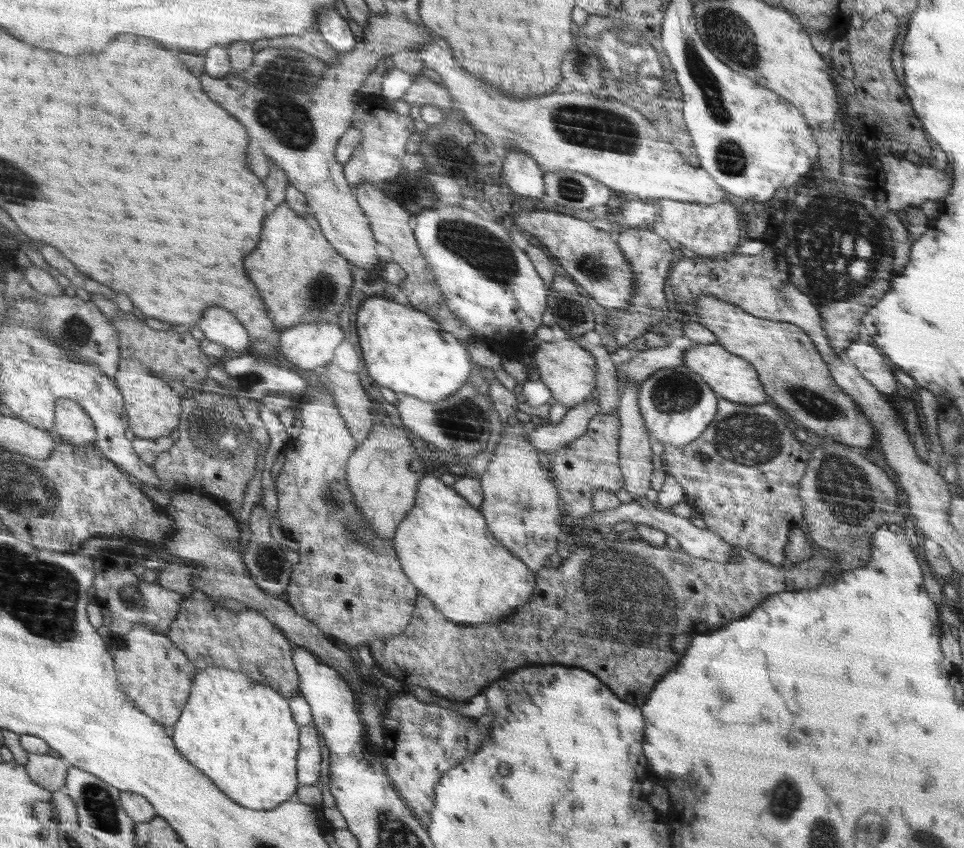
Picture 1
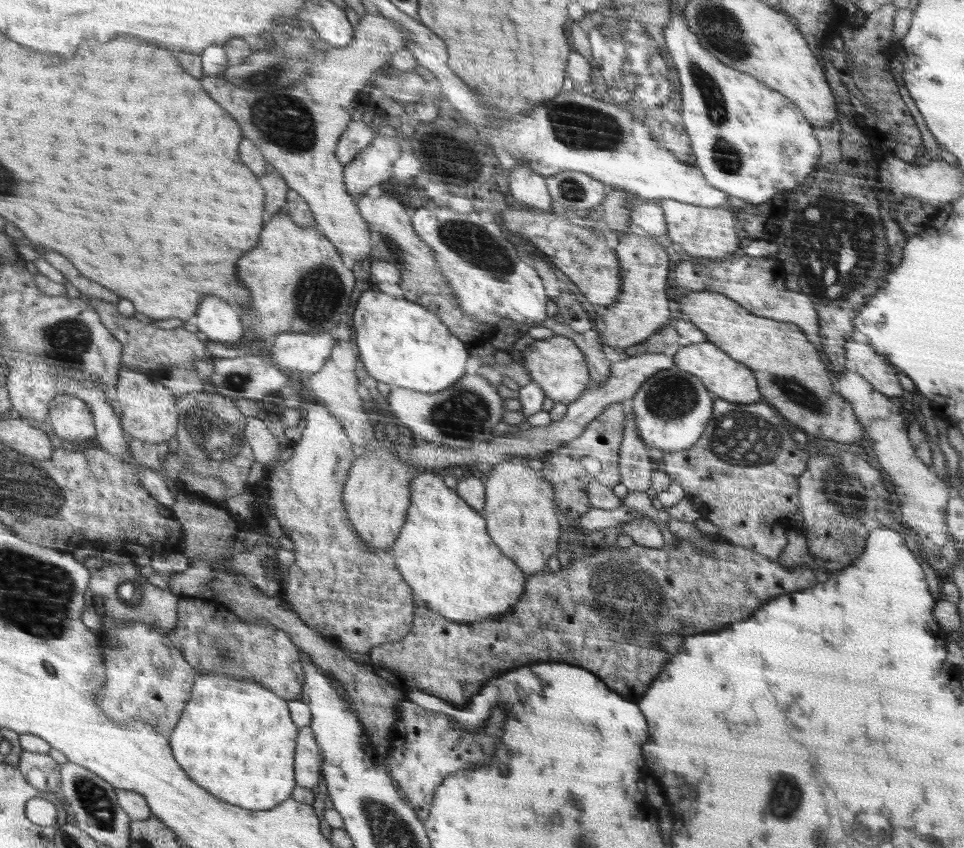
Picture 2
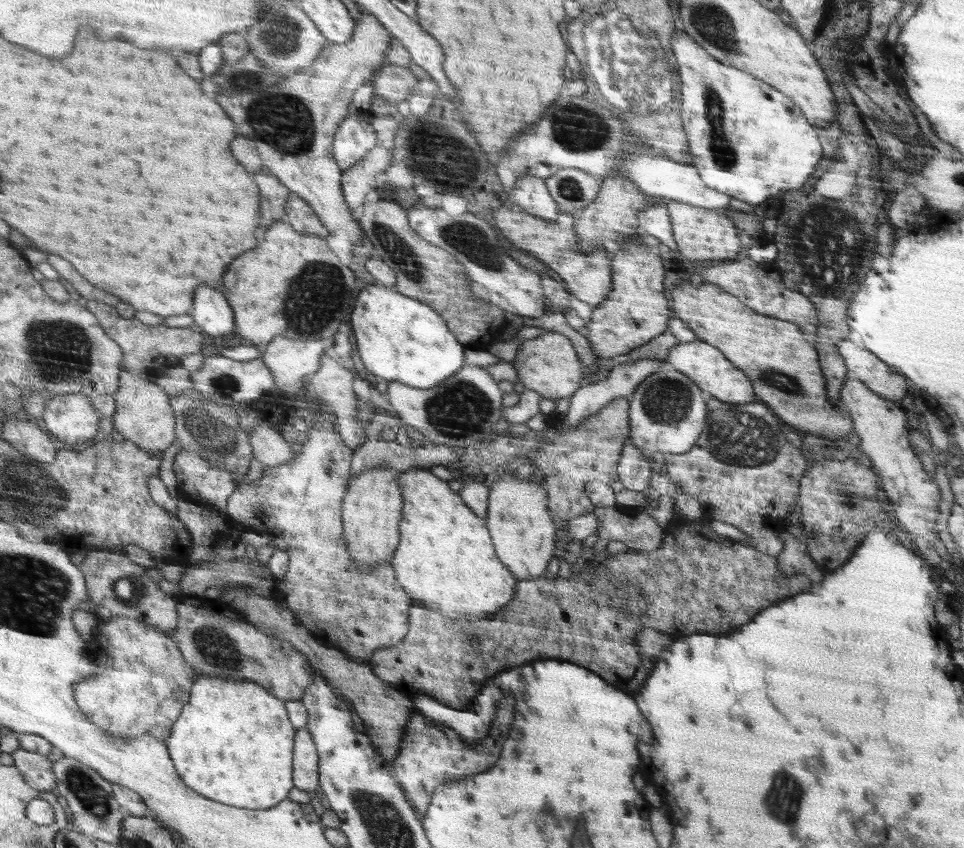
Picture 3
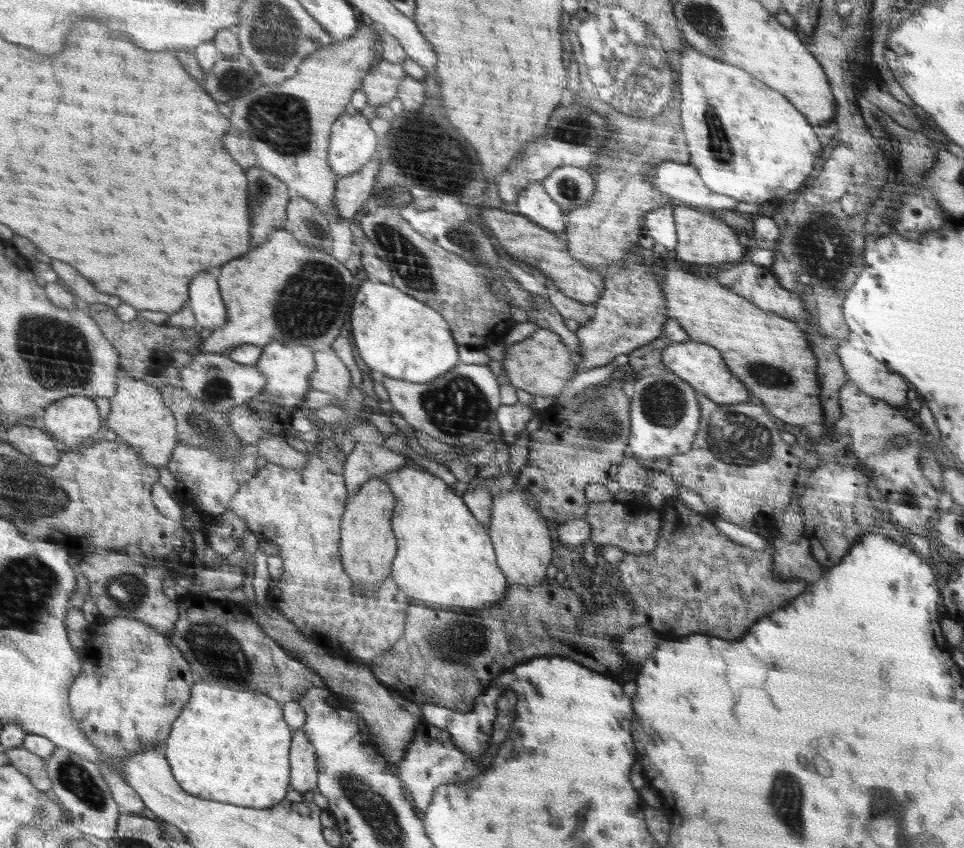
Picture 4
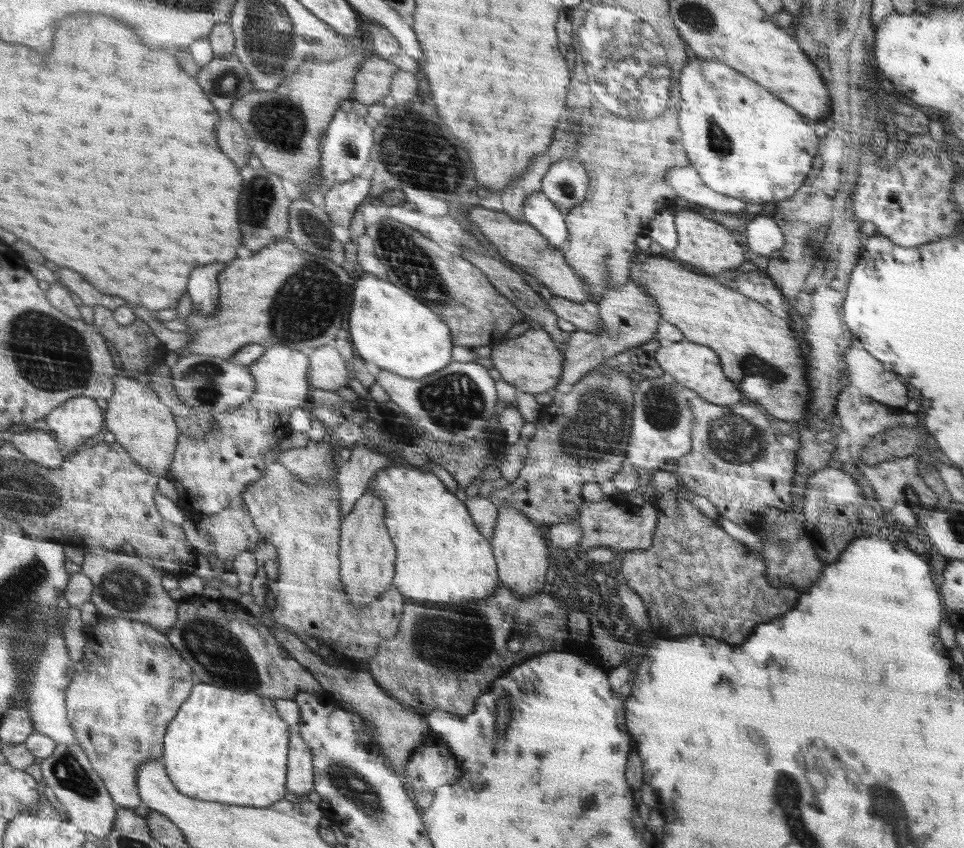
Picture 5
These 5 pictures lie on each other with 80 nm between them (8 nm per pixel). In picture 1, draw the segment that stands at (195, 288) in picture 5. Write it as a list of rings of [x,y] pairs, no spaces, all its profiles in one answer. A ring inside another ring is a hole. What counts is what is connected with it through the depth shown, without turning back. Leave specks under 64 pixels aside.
[[[208,308],[198,326],[208,339],[225,346],[228,357],[246,354],[250,348],[250,335],[246,328],[224,308]]]

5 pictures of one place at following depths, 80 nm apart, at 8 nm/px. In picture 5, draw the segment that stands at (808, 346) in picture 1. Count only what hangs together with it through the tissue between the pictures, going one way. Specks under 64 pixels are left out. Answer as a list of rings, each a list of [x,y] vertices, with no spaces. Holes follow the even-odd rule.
[[[647,258],[631,264],[631,280],[654,298],[663,320],[680,329],[684,340],[708,345],[718,353],[723,372],[738,385],[744,397],[767,408],[774,418],[804,420],[811,388],[804,357],[788,319],[764,310],[762,304],[724,285],[721,279],[672,260]]]

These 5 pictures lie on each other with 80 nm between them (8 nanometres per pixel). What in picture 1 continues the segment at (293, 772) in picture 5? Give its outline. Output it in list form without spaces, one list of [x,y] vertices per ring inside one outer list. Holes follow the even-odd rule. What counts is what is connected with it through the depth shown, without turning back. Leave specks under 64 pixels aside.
[[[304,725],[300,731],[300,786],[313,786],[320,783],[320,764],[322,764],[322,750],[318,731],[312,725]]]

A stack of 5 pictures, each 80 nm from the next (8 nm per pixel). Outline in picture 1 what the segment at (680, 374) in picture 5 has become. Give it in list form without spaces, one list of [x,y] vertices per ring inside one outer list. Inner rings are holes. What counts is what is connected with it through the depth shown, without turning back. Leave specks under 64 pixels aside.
[[[718,343],[694,345],[684,352],[683,365],[703,376],[715,393],[723,399],[751,405],[770,402],[754,365],[743,357],[728,352],[723,345]]]

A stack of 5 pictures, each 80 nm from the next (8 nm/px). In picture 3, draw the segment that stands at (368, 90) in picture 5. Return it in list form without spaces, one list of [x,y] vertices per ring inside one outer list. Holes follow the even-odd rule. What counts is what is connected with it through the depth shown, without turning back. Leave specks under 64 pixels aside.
[[[387,63],[371,76],[373,94],[391,104],[407,100],[418,90],[418,81],[409,68]]]

